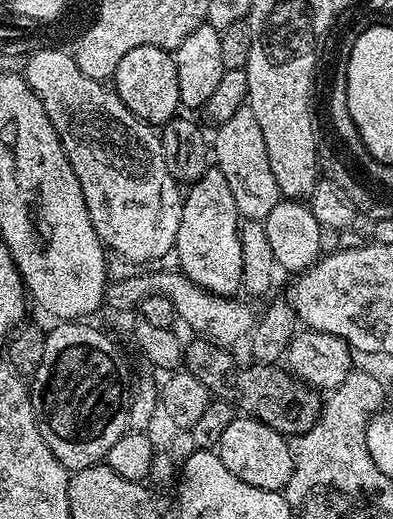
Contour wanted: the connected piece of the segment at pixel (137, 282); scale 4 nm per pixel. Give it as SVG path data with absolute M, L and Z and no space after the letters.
M179 271L173 273L144 273L141 277L124 277L121 281L113 280L106 290L107 300L112 301L116 309L135 310L150 295L166 295L170 303L174 303L177 318L185 321L192 329L197 329L197 334L203 335L207 340L218 345L232 347L235 341L240 341L249 336L254 328L254 315L252 309L232 297L220 297L216 293L207 293L198 287L188 276Z

